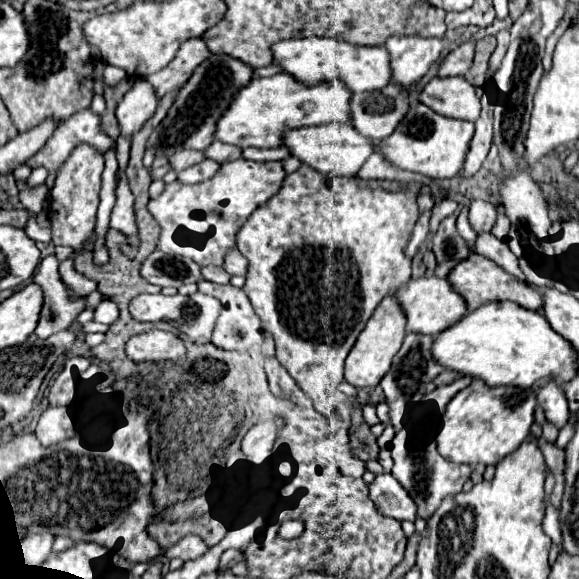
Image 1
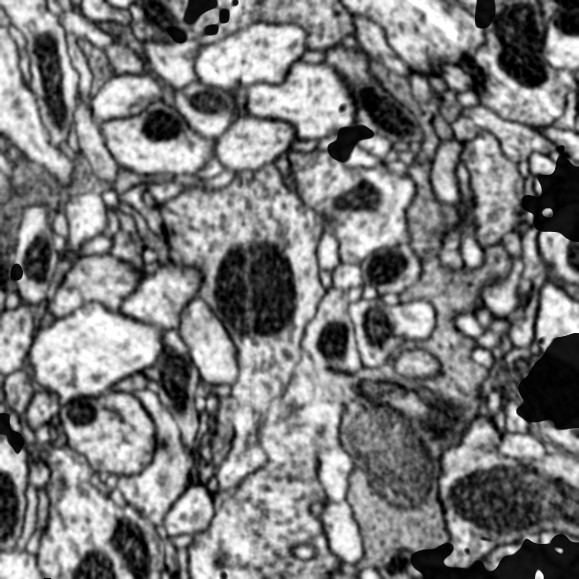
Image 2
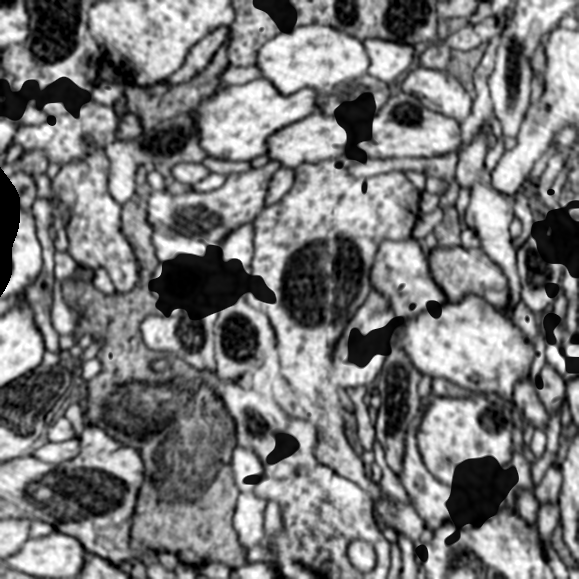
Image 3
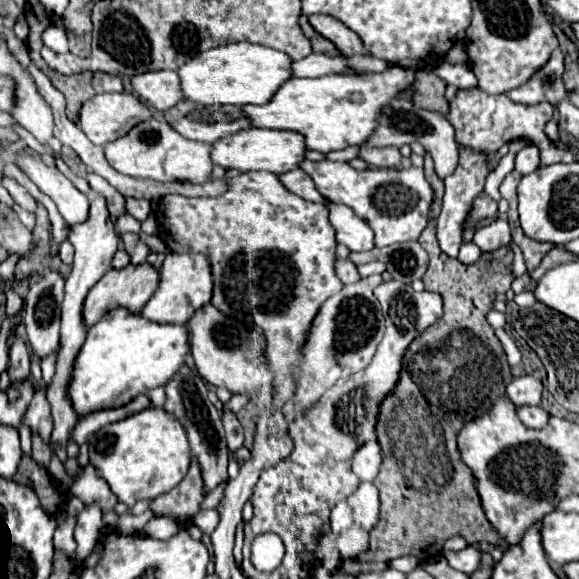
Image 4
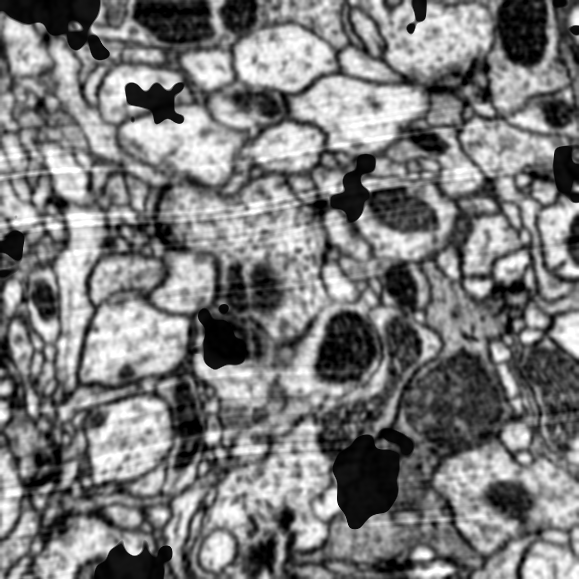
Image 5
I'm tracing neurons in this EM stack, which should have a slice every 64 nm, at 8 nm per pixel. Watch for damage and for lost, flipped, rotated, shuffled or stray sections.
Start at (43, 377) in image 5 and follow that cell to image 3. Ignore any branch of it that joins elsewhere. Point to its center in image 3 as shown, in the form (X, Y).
(552, 390)

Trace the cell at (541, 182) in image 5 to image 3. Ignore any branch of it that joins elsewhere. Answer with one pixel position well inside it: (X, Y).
(24, 185)

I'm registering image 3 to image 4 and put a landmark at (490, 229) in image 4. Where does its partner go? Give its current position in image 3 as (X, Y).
(74, 265)

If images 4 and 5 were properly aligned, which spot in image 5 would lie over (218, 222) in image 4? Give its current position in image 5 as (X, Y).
(219, 227)

